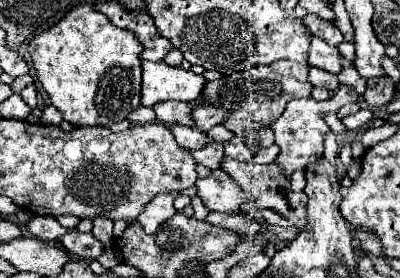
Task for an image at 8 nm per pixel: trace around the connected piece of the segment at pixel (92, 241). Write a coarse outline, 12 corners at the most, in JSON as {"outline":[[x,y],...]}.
{"outline":[[77,228],[63,234],[59,244],[81,260],[95,260],[103,246]]}

